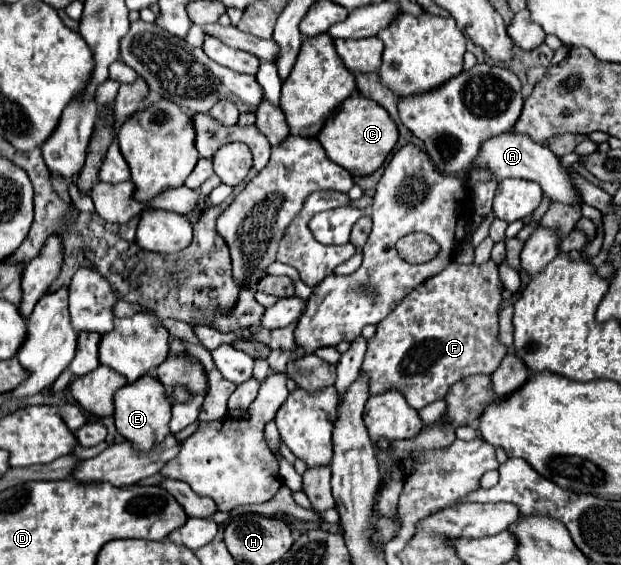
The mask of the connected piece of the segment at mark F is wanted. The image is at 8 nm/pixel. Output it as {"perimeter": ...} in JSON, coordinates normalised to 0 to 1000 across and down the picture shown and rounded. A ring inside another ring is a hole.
{"perimeter":[[[726,462],[713,483],[704,483],[675,504],[675,512],[665,512],[639,547],[607,575],[607,589],[591,607],[581,660],[594,671],[594,699],[636,688],[646,692],[655,713],[675,727],[704,706],[717,706],[723,685],[736,674],[768,660],[791,664],[816,628],[816,618],[800,604],[800,547],[807,536],[807,515],[800,469],[794,462],[778,469],[742,469]]]}

